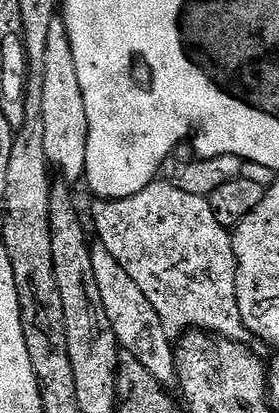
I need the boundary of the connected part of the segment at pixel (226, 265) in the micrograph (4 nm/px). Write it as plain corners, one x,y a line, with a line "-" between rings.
156,181
148,185
141,193
128,199
95,201
91,207
91,215
95,218
95,231
99,234
97,236
98,242
103,243
105,249
109,249
109,253
113,253
113,257
117,257
121,269
125,269
125,273
129,273
129,277
133,277
137,289
141,289
141,293
145,293
145,297
149,297
149,305
153,305
153,309
157,309
157,317
161,317
168,332
176,333
175,331
179,331
178,333
183,333
188,329
194,329
214,333
220,339
231,339
234,343
243,343
248,338
249,332
245,321
241,321
241,309
237,305
237,297
235,296
235,250
231,244
232,232
228,228
222,227
217,221
217,217
213,217
213,209
204,196
185,193
169,181
163,181
163,183

